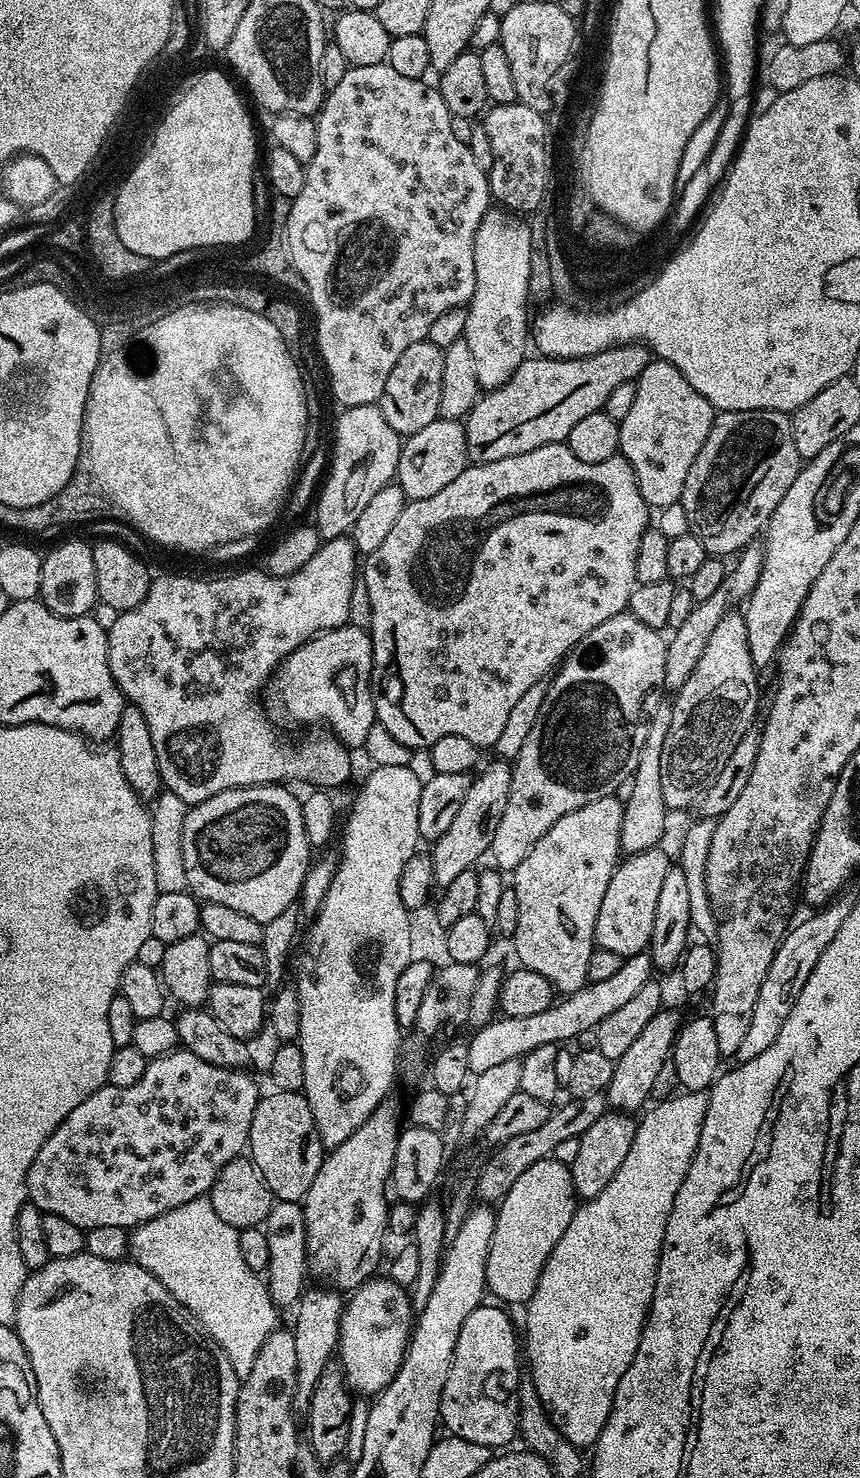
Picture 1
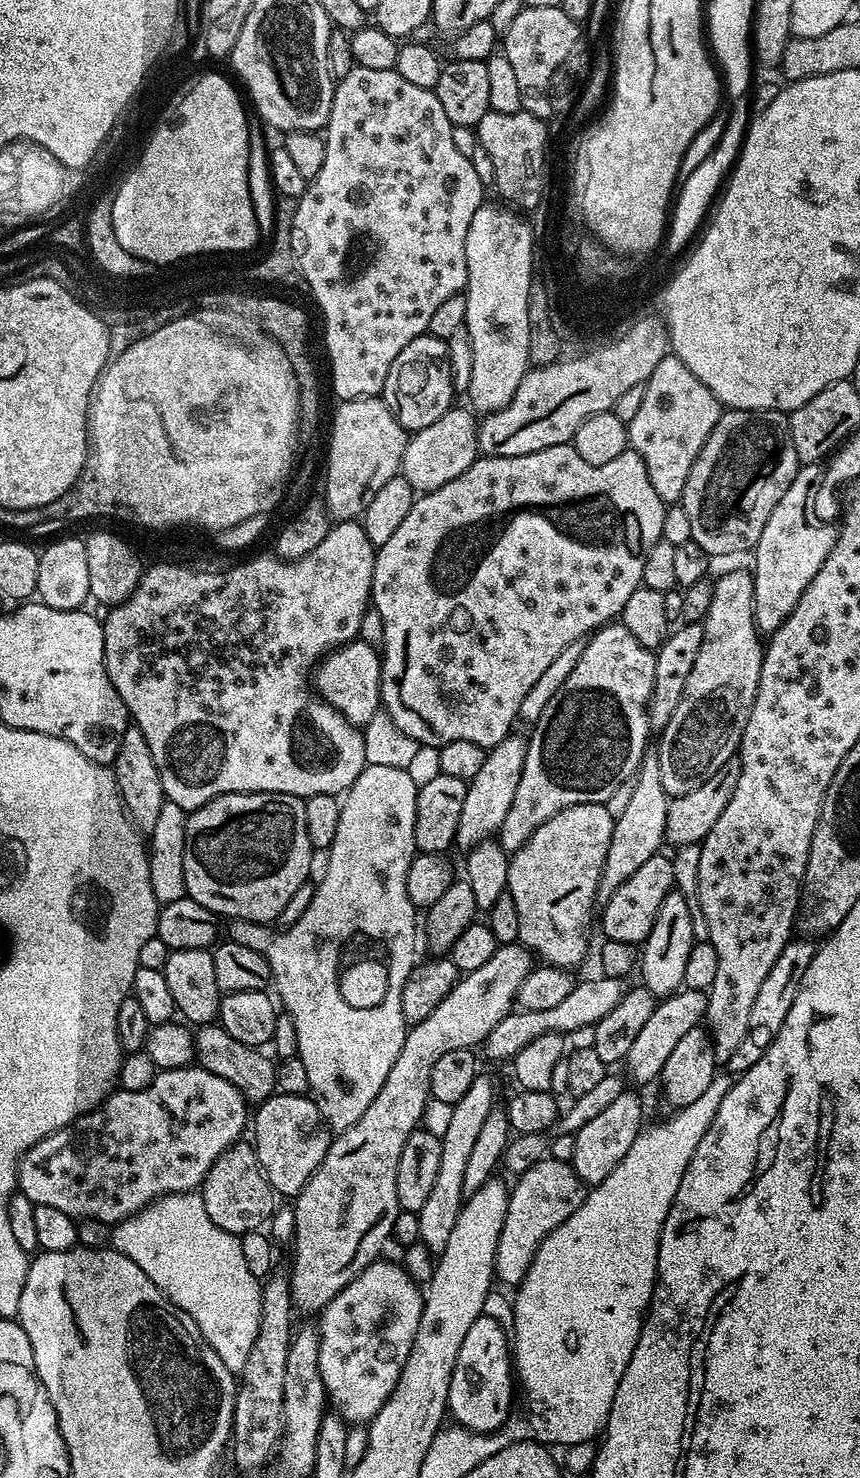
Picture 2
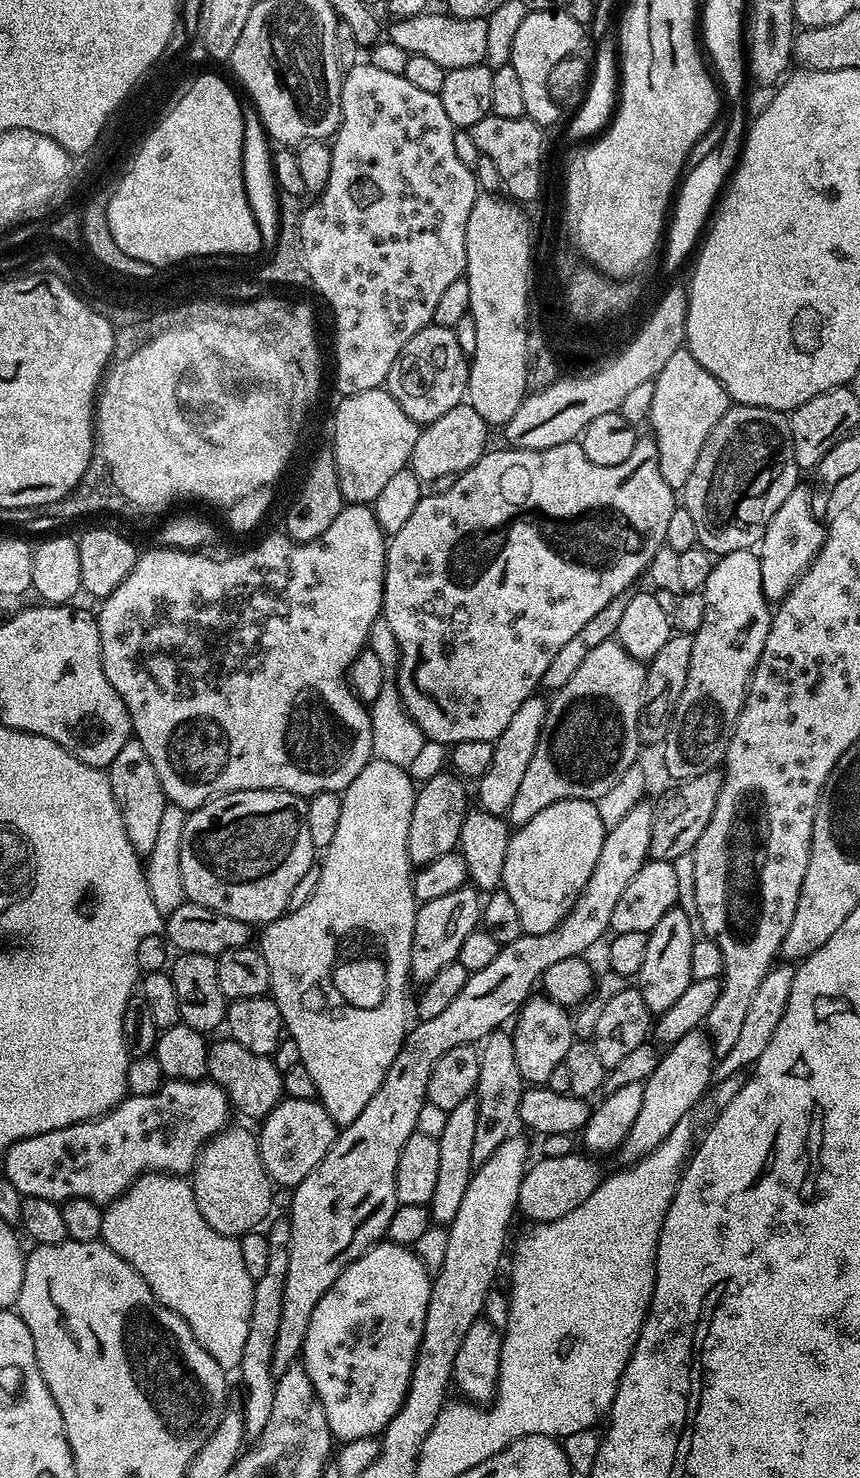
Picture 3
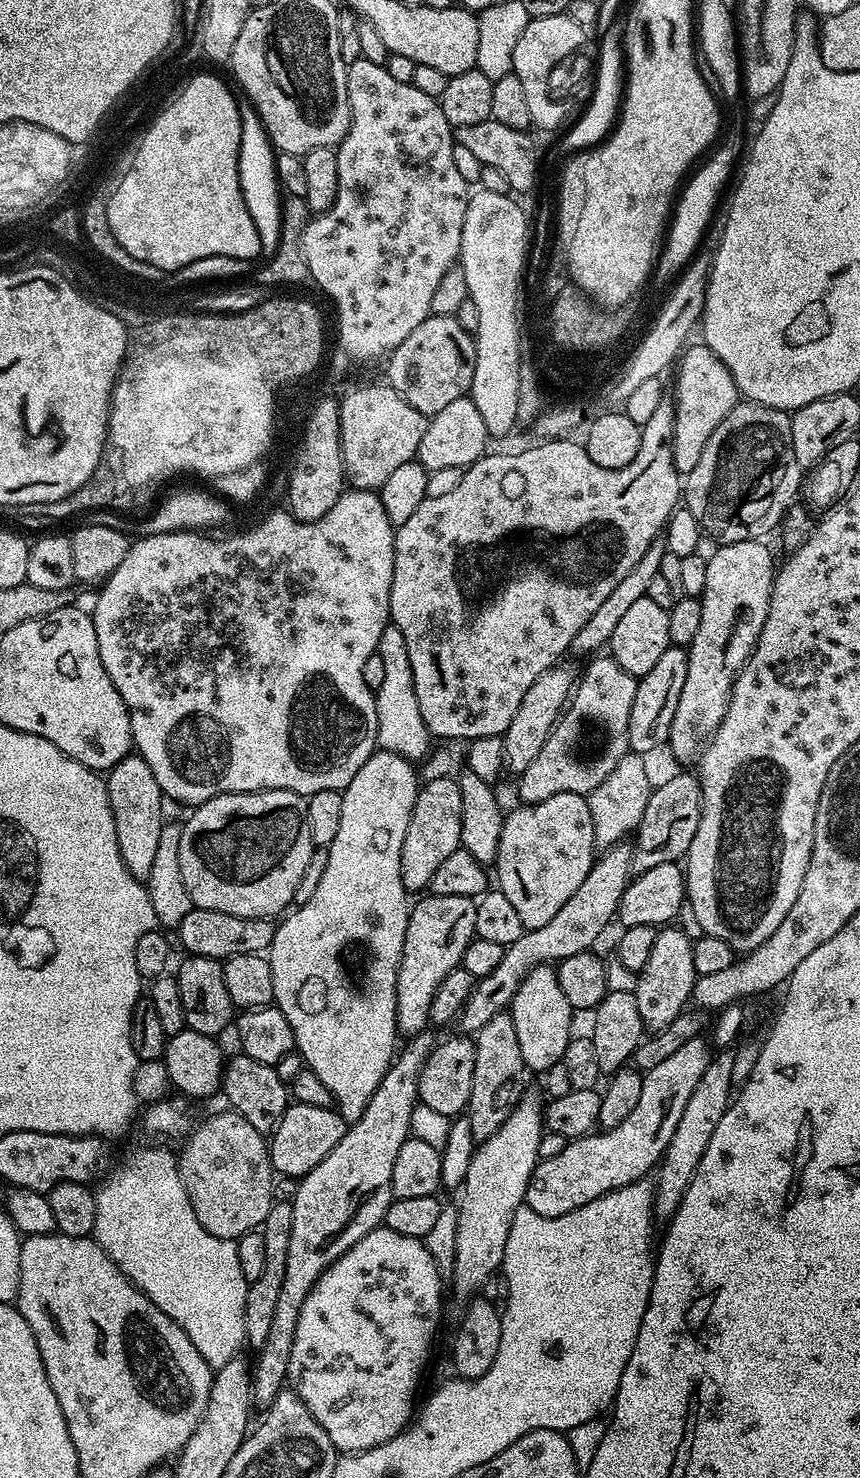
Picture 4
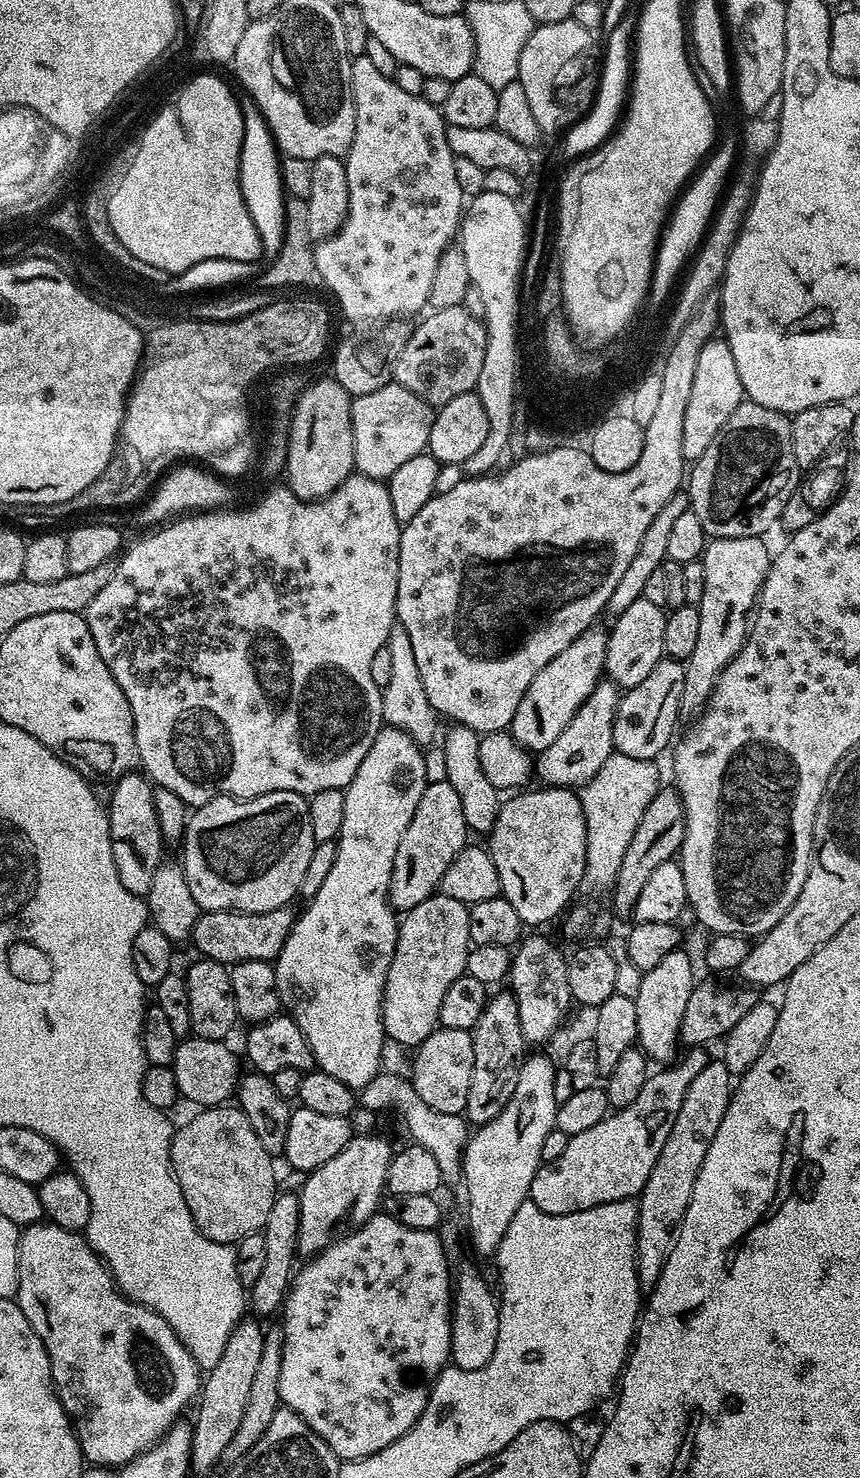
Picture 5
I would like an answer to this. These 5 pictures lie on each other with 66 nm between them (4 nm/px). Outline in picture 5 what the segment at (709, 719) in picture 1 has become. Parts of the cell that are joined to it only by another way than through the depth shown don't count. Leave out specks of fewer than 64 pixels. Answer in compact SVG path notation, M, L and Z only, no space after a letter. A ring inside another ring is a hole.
M717 536L709 539L704 547L702 559L706 582L702 586L702 598L698 605L700 621L694 654L690 654L684 664L681 717L695 718L708 707L708 699L712 696L722 670L735 658L738 650L742 650L746 642L756 602L760 599L760 588L764 585L770 563L770 551L768 552L764 542L759 536Z

